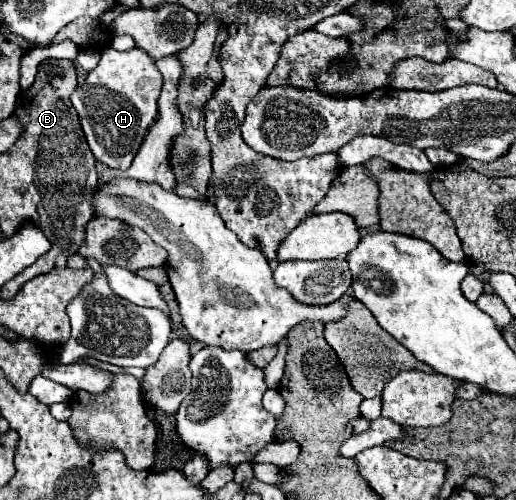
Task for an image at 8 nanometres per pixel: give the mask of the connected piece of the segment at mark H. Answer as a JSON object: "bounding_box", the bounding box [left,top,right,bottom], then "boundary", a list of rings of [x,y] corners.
{"bounding_box":[72,47,162,171],"boundary":[[[112,47],[102,49],[100,63],[86,77],[86,85],[90,87],[80,85],[72,95],[72,105],[78,109],[90,151],[100,163],[122,171],[130,167],[146,131],[158,117],[162,81],[154,59],[150,59],[146,51],[138,47],[130,51],[116,51]]]}

